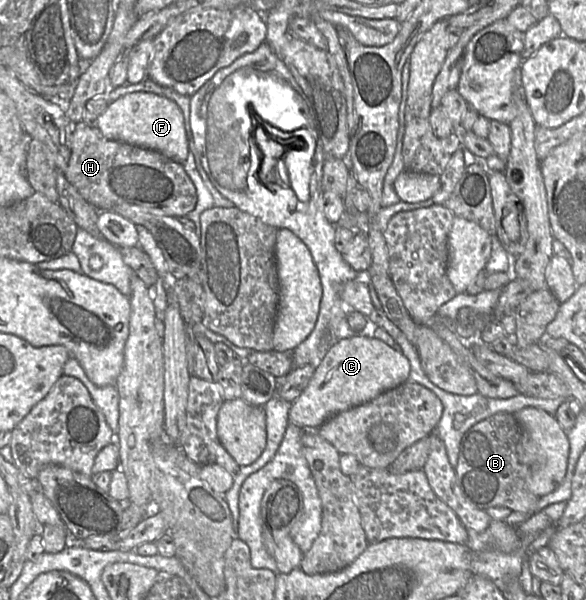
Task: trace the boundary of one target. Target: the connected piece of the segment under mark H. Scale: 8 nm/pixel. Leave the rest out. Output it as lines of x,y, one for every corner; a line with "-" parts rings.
83,121
73,124
71,156
63,175
100,212
112,211
121,204
132,204
159,216
185,217
197,203
196,188
183,164
156,150
107,139
97,127
90,127

